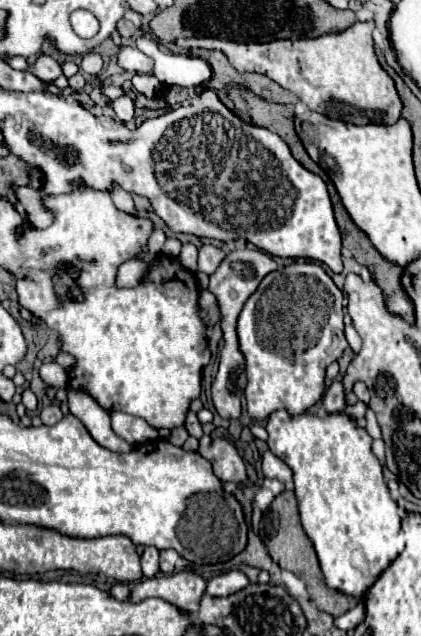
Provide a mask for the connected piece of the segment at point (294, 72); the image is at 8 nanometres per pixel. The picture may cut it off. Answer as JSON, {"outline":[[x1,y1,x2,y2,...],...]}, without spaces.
{"outline":[[355,22,343,32,331,32,323,34,319,38,299,38,299,40,273,40,265,44,241,44,241,42,231,42,231,40,221,40,221,38,179,38,175,44,181,48,207,48,207,50,219,50,227,56,229,64,237,72,259,72,275,80,279,86,291,90,297,94,305,106,313,112,325,114,335,120,351,122,351,124,393,124,401,116,401,100,397,96,395,84,391,76,381,68,377,62,375,50,373,50,373,22]]}

